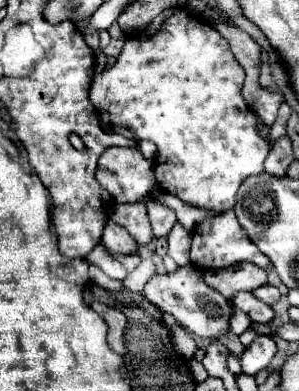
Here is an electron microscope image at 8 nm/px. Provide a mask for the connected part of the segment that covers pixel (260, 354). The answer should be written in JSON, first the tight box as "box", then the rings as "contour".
{"box":[241,337,277,375],"contour":[[[257,337],[251,343],[251,347],[247,347],[241,354],[242,372],[247,375],[255,375],[263,367],[269,367],[275,351],[277,351],[277,345],[273,337]]]}

